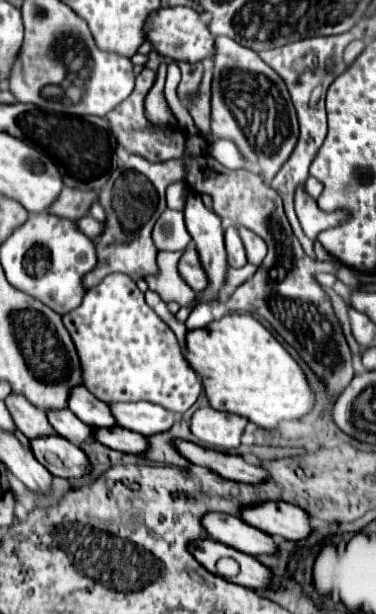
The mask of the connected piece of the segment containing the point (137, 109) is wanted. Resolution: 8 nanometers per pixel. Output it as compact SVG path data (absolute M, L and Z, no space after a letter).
M143 69L137 79L135 79L135 89L133 93L123 101L119 103L111 113L107 113L107 121L109 121L109 127L111 131L115 133L117 137L117 143L127 151L127 153L133 153L133 155L139 155L151 163L161 163L161 161L169 161L173 157L187 157L185 155L185 131L177 129L177 131L161 131L159 127L155 127L153 123L149 123L145 119L145 113L143 113L143 99L145 95L149 93L149 89L153 87L153 71L151 69Z

